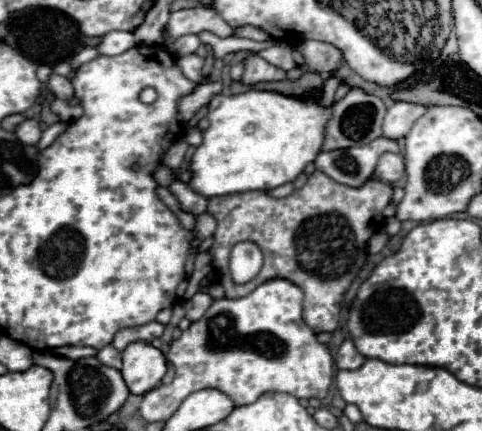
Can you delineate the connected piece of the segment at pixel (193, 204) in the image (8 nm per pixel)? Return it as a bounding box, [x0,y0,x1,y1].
[170,181,208,215]

